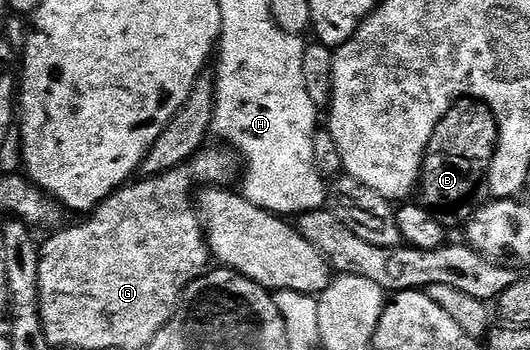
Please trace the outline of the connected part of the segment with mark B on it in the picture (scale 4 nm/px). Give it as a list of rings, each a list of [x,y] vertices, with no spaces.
[[[473,97],[458,98],[450,107],[450,111],[442,115],[438,127],[434,127],[434,135],[430,135],[430,143],[424,152],[424,165],[420,168],[418,203],[423,209],[436,216],[444,224],[445,230],[452,231],[455,225],[467,226],[471,221],[473,213],[482,201],[479,189],[482,189],[485,184],[492,156],[496,154],[497,143],[498,127],[494,119],[494,111],[490,111],[486,102]]]

